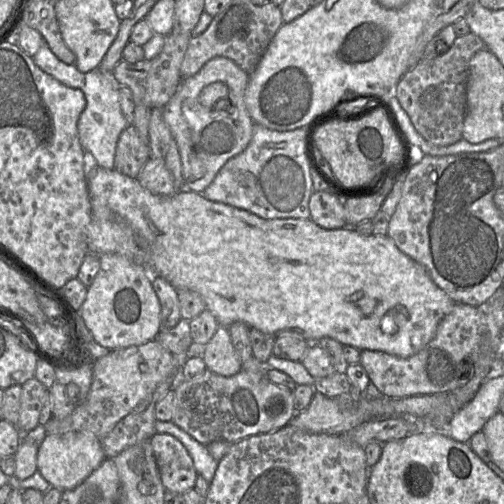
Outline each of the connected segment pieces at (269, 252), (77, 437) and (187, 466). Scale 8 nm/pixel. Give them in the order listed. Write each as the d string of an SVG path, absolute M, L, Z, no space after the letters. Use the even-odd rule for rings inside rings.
M95 166L91 170L87 172L87 189L89 193L89 201L90 201L90 209L91 209L91 220L88 225L87 230L87 246L88 252L92 252L98 255L102 255L105 253L115 253L125 256L131 262L140 265L144 268L146 275L159 275L160 277L164 278L167 282L169 282L173 287L176 289L188 289L191 291L195 291L201 295L203 298L206 309L208 309L216 318L219 325L229 327L234 322L242 322L248 325L250 328L256 328L263 333L272 335L276 337L281 332L296 332L301 335L305 340L310 343L317 343L320 339L324 337L330 337L338 342L340 342L344 346L352 346L357 348L358 350L373 350L373 351L382 351L388 354L392 354L401 358L408 358L418 352L420 352L423 348L425 348L428 343L433 339L435 336L437 327L444 316L451 310L453 305L455 304L454 301L442 290L440 289L431 279L427 269L420 263L416 262L396 246L394 241L388 236L363 236L360 235L355 231L355 226L345 226L344 228L340 229L333 229L327 230L318 225L316 225L311 219L263 219L260 218L248 211L241 210L226 204L212 202L204 198L202 193L195 193L189 191L187 189L180 189L176 193L172 195L157 195L149 192L145 188L143 188L136 178L131 178L126 175L119 173L115 169L105 169L100 166Z
M90 432L47 434L37 452L37 470L52 487L63 492L80 485L105 458L100 439Z
M155 433L150 438L153 454L159 470L161 482L166 491L183 494L193 489L196 483L197 472L193 460L183 444L170 434Z

